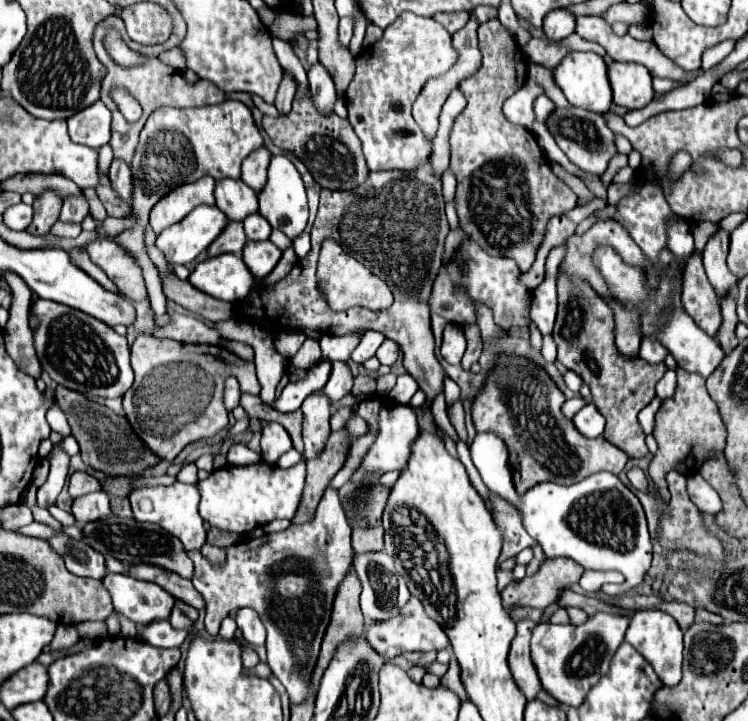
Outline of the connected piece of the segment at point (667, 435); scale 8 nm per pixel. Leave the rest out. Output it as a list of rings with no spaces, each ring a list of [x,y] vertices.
[[[677,368],[675,394],[667,398],[661,404],[659,412],[655,414],[653,436],[659,444],[659,450],[649,462],[649,478],[653,480],[659,500],[669,502],[669,490],[665,480],[667,472],[679,470],[683,476],[693,476],[699,472],[703,462],[721,454],[725,446],[725,426],[721,422],[717,404],[711,400],[705,388],[705,380],[699,374],[691,374],[691,372],[685,372],[683,368]]]

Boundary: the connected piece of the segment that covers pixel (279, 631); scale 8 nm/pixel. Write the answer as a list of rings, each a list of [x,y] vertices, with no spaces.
[[[325,488],[321,502],[317,506],[317,514],[313,522],[291,526],[283,532],[263,534],[261,538],[249,538],[241,544],[233,544],[227,548],[227,562],[221,568],[213,568],[201,552],[187,552],[187,556],[193,560],[193,576],[191,582],[195,590],[205,598],[207,602],[207,614],[205,614],[205,628],[215,638],[221,626],[221,620],[227,618],[227,614],[233,608],[253,608],[261,622],[267,628],[267,662],[273,670],[273,674],[281,680],[281,684],[287,688],[291,704],[303,704],[311,694],[311,674],[317,664],[321,638],[325,634],[325,628],[329,624],[333,596],[337,592],[337,584],[345,578],[345,572],[349,572],[351,566],[351,526],[345,518],[343,506],[339,502],[339,494],[335,488]]]

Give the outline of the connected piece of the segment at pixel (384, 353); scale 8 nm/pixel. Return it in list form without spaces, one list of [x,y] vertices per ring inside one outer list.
[[[385,340],[379,350],[377,350],[377,358],[381,360],[381,364],[387,364],[387,366],[393,366],[395,360],[399,358],[399,344],[395,340]]]

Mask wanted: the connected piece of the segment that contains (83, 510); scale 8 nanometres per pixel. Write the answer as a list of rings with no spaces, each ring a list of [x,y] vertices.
[[[103,490],[99,492],[91,492],[85,496],[75,498],[75,508],[73,508],[73,516],[77,522],[87,524],[89,520],[99,520],[111,514],[109,508],[109,494],[105,494]]]

